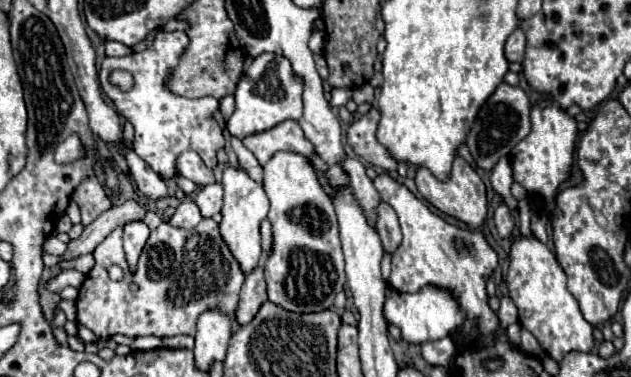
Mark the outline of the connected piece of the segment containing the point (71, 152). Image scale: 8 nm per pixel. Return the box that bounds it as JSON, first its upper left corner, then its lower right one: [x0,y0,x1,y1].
[55,136,83,164]

